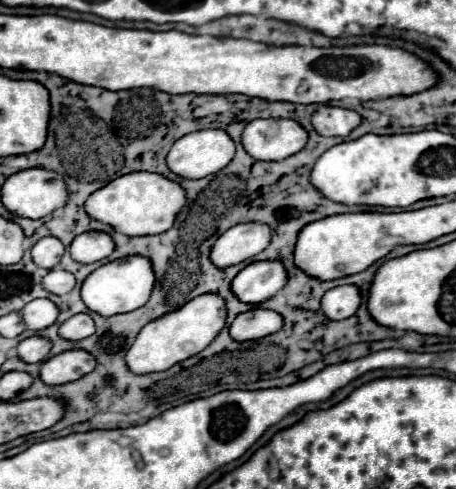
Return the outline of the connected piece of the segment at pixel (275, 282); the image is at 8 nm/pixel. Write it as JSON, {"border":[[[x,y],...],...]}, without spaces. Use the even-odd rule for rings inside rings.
{"border":[[[253,262],[231,280],[231,292],[245,304],[261,304],[285,284],[287,272],[281,262]]]}

